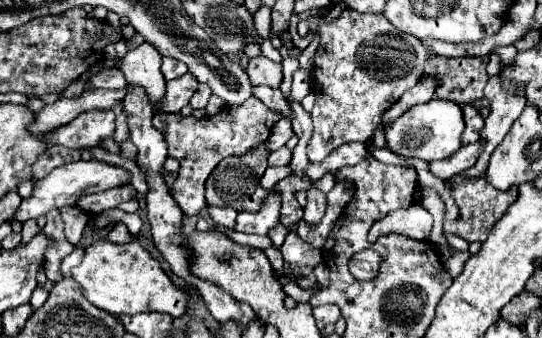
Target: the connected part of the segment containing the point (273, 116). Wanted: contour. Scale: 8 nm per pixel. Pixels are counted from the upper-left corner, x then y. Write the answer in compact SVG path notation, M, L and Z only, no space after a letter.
M250 97L246 105L236 105L234 109L224 107L218 115L214 117L184 117L184 115L168 115L168 113L156 113L154 115L154 127L164 135L164 141L168 145L168 155L178 159L180 169L178 169L178 179L170 187L170 195L178 203L184 215L194 217L198 215L204 207L204 183L212 169L230 155L242 155L248 149L264 143L270 135L272 125L278 121L278 113L272 109L266 109L262 101L256 97Z

